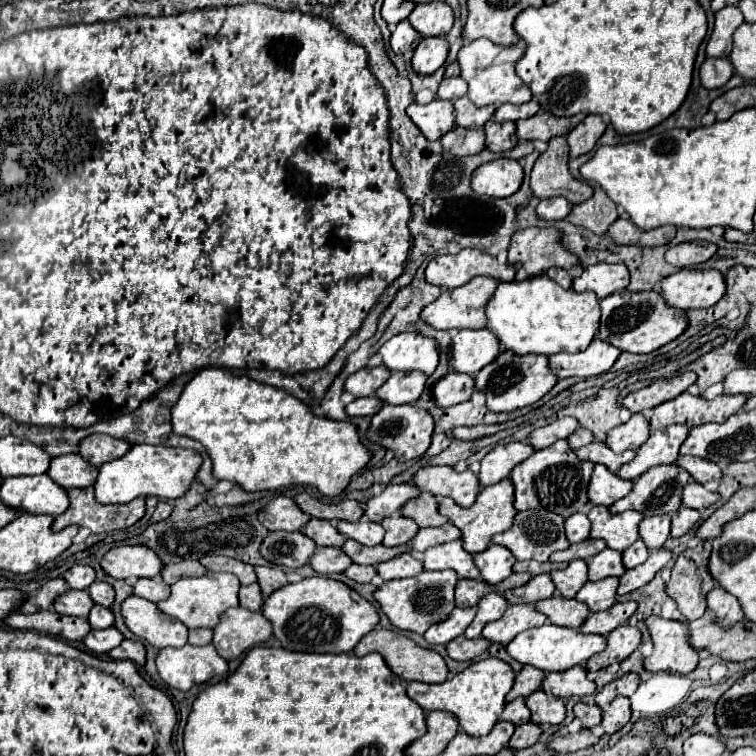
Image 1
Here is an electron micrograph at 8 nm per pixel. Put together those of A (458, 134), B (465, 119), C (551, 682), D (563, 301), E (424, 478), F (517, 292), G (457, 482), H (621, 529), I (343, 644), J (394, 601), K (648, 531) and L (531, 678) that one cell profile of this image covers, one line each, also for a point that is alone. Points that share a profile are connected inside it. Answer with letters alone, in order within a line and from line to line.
A
B
C
D F
E G
H
I
J
K
L

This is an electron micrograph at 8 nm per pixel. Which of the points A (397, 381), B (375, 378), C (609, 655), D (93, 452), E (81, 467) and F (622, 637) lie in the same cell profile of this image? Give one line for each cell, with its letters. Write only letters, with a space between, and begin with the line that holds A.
A
B
C F
D
E

